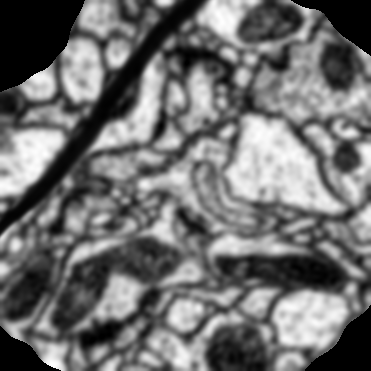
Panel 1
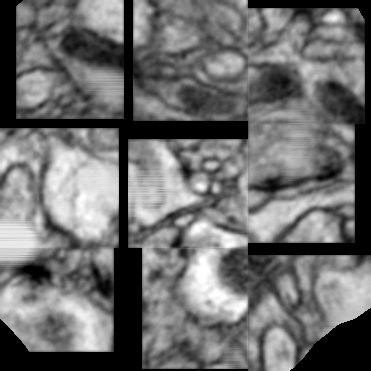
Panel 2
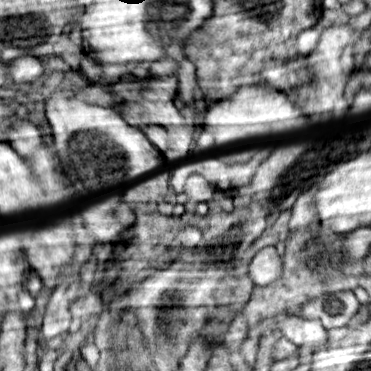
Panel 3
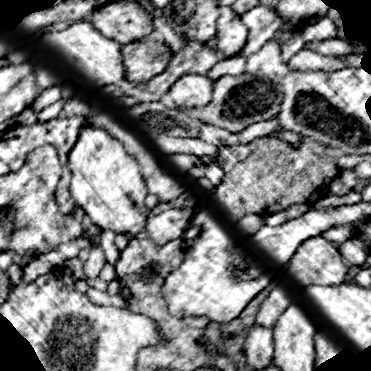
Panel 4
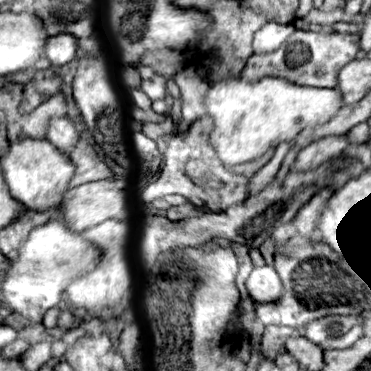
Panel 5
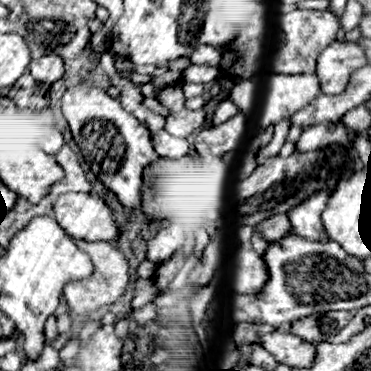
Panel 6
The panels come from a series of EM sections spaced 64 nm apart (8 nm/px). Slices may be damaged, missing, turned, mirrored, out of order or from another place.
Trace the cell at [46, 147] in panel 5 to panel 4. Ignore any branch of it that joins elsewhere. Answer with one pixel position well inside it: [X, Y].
[295, 354]

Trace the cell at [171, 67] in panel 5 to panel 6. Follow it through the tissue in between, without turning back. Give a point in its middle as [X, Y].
[206, 55]

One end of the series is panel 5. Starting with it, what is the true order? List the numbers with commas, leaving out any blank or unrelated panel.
5, 6, 1, 3, 2, 4

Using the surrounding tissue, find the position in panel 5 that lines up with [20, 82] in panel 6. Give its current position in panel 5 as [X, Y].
[28, 65]

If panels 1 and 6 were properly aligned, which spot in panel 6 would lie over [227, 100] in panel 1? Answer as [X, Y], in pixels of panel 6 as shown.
[201, 96]

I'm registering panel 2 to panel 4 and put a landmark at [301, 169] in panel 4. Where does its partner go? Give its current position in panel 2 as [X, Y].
[315, 147]

